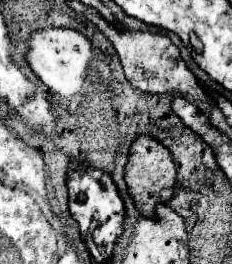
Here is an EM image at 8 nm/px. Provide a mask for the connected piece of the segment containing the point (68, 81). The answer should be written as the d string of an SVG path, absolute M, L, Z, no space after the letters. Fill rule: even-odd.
M48 28L48 30L38 30L30 38L30 48L28 48L28 62L32 66L32 72L58 96L70 100L72 96L80 94L84 88L84 80L90 78L92 72L92 62L94 60L94 44L82 36L76 30L68 28Z

